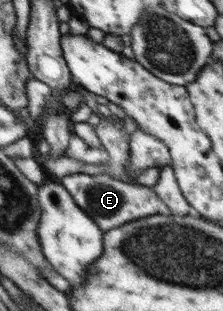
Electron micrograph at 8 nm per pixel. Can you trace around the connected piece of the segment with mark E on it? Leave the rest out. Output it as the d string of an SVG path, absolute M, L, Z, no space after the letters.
M85 173L69 174L69 176L64 176L57 181L72 195L84 213L88 214L103 231L118 228L140 218L158 215L160 208L162 208L163 200L154 194L152 187L140 185L137 182L121 182L108 175L89 176Z

